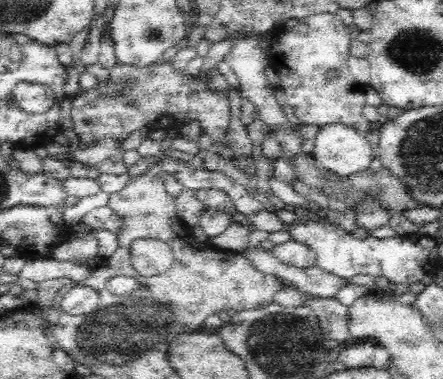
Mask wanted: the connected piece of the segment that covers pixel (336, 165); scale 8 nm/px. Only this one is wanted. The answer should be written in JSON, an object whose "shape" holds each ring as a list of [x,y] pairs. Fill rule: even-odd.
{"shape":[[[345,124],[318,127],[311,151],[321,167],[340,177],[368,168],[375,156],[370,142]]]}

